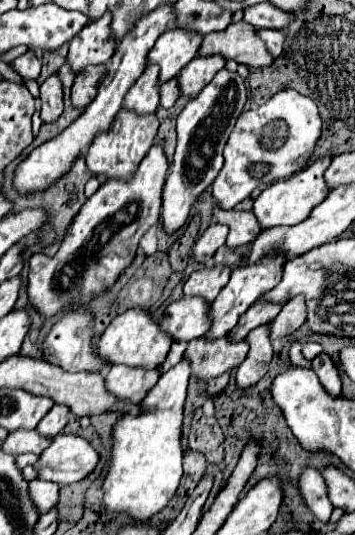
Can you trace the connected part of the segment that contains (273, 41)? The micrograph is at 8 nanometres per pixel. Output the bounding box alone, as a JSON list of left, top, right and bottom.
[260,29,284,57]

